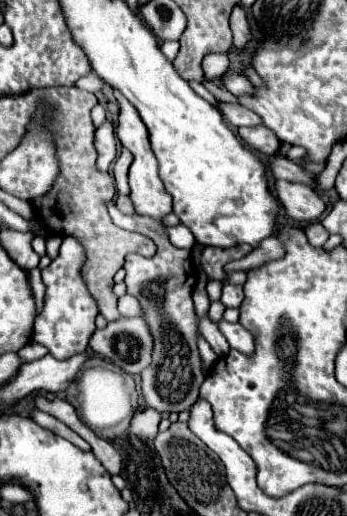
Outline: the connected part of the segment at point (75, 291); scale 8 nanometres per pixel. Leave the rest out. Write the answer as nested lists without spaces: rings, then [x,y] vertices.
[[[65,236],[57,258],[53,258],[51,264],[41,270],[43,284],[47,290],[45,290],[45,306],[41,314],[35,318],[33,342],[45,346],[49,354],[57,360],[67,360],[75,354],[83,354],[87,350],[89,338],[95,332],[95,316],[99,314],[99,308],[79,276],[81,264],[83,264],[83,246],[77,240],[73,240],[73,237]]]

